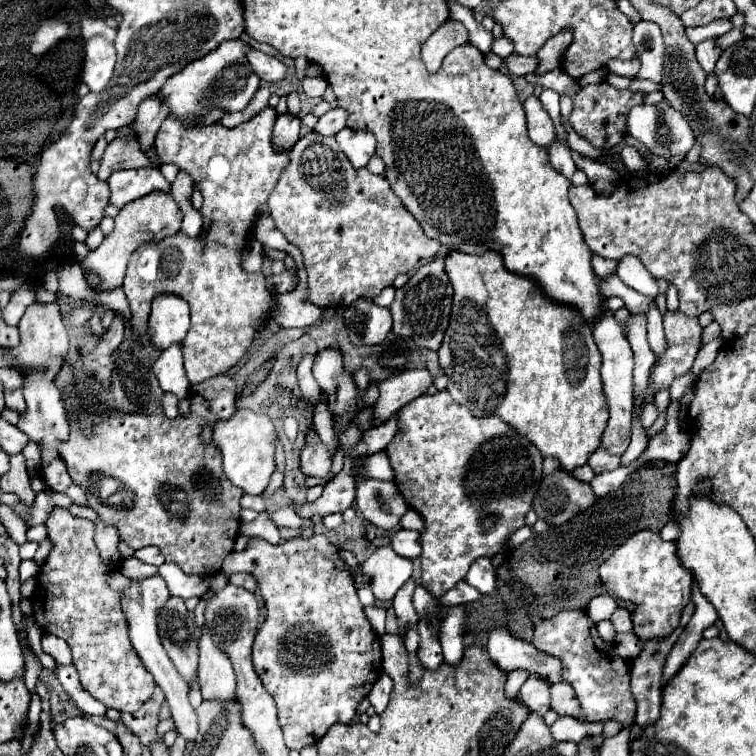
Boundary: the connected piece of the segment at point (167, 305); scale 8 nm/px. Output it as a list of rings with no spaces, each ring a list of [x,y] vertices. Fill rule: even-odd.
[[[157,295],[149,313],[147,335],[157,349],[181,343],[189,329],[189,305],[179,295]]]

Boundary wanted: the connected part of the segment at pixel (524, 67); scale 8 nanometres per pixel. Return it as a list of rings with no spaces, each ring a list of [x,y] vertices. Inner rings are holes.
[[[511,53],[505,61],[503,61],[509,69],[511,75],[527,75],[527,73],[533,73],[535,67],[537,67],[537,57],[525,57],[525,55],[517,55],[517,53]]]

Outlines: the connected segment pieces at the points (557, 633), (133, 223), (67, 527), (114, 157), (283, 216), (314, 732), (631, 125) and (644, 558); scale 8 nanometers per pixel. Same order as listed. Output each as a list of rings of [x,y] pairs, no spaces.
[[[561,611],[551,619],[543,619],[535,625],[533,645],[539,651],[555,655],[563,661],[563,679],[571,683],[577,699],[581,701],[585,719],[617,719],[621,725],[633,723],[635,699],[629,691],[631,665],[615,653],[613,643],[599,637],[595,623],[585,615],[585,611]]]
[[[153,191],[153,195],[145,195],[145,199],[137,199],[137,203],[125,205],[119,215],[115,217],[115,229],[103,239],[103,243],[87,255],[87,259],[81,263],[83,271],[93,271],[101,275],[103,283],[95,291],[105,291],[111,287],[117,287],[123,283],[125,277],[125,267],[131,257],[131,253],[149,241],[161,241],[163,237],[179,231],[183,221],[183,213],[179,205],[175,203],[173,195],[161,195],[159,191]]]
[[[55,507],[45,527],[53,549],[37,575],[37,587],[31,597],[33,619],[43,633],[67,641],[73,651],[73,665],[83,685],[97,701],[105,703],[109,709],[133,713],[151,697],[155,681],[129,643],[129,623],[121,607],[121,593],[107,583],[107,577],[115,575],[117,569],[101,563],[93,539],[95,525],[89,519],[75,517],[67,509]]]
[[[129,123],[125,127],[117,129],[117,137],[107,145],[97,177],[101,181],[107,181],[113,171],[139,169],[139,167],[159,167],[159,163],[141,149],[133,123]]]
[[[315,131],[303,135],[293,145],[291,163],[281,173],[267,205],[277,229],[303,253],[309,277],[307,299],[319,307],[339,309],[359,297],[373,299],[385,287],[393,285],[399,273],[409,273],[419,261],[433,259],[441,247],[441,243],[423,233],[419,221],[401,205],[383,175],[373,175],[367,169],[353,169],[345,153],[337,147],[335,137],[331,141],[331,137],[317,135]]]
[[[325,535],[311,539],[291,539],[271,545],[261,537],[251,537],[243,551],[231,551],[221,567],[221,573],[251,573],[255,575],[261,595],[267,605],[267,619],[259,627],[253,643],[253,665],[265,689],[273,695],[279,711],[279,725],[289,749],[301,749],[317,743],[333,723],[349,723],[355,717],[359,703],[369,695],[373,683],[381,675],[381,643],[379,635],[369,625],[355,585],[345,571],[337,547]]]
[[[661,101],[657,105],[637,105],[629,111],[627,117],[627,133],[631,137],[635,137],[637,141],[641,141],[651,153],[671,161],[673,157],[683,157],[695,143],[693,139],[693,129],[689,127],[689,121],[685,119],[685,115],[681,115],[681,111],[673,109],[669,103]]]
[[[637,531],[631,535],[601,565],[599,575],[609,591],[625,601],[635,603],[635,611],[631,615],[633,629],[643,641],[667,637],[679,625],[679,615],[691,597],[691,575],[681,565],[677,543],[663,541],[661,535],[653,531]]]

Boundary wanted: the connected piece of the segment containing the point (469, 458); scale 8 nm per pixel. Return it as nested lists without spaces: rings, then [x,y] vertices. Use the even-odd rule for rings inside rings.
[[[447,391],[421,395],[405,405],[399,413],[399,429],[403,435],[395,435],[385,451],[389,453],[395,469],[395,485],[407,505],[413,507],[427,525],[421,535],[421,585],[435,597],[441,597],[445,591],[455,587],[455,583],[465,579],[475,559],[483,555],[495,557],[501,553],[507,539],[525,525],[525,515],[531,511],[543,479],[543,457],[537,447],[525,439],[525,435],[517,435],[513,427],[501,423],[497,417],[475,417],[465,405],[453,401]]]

